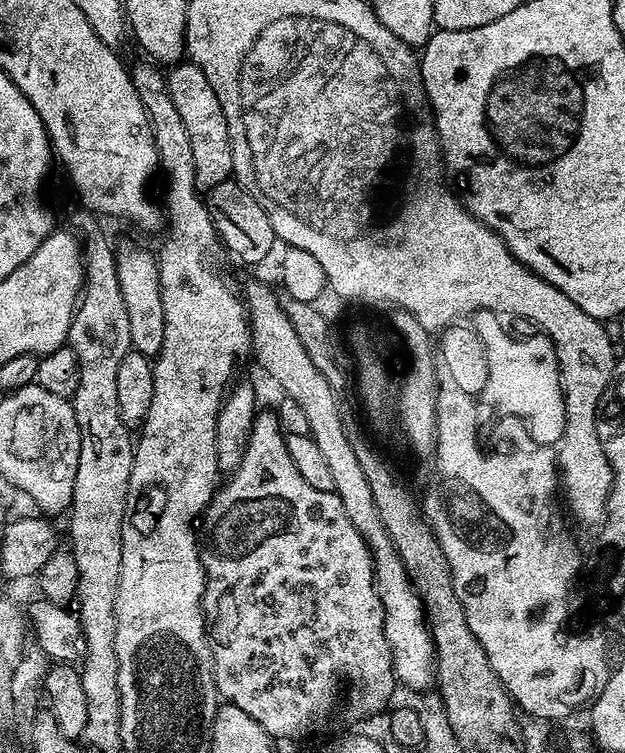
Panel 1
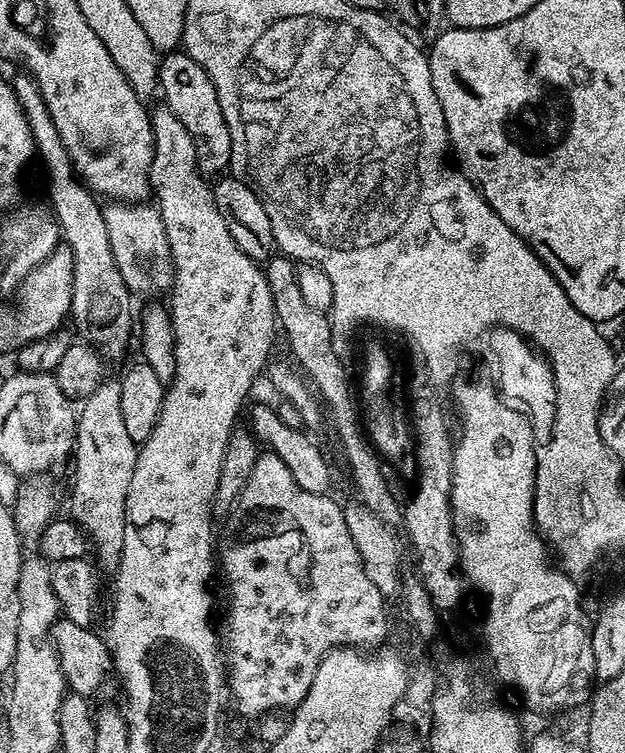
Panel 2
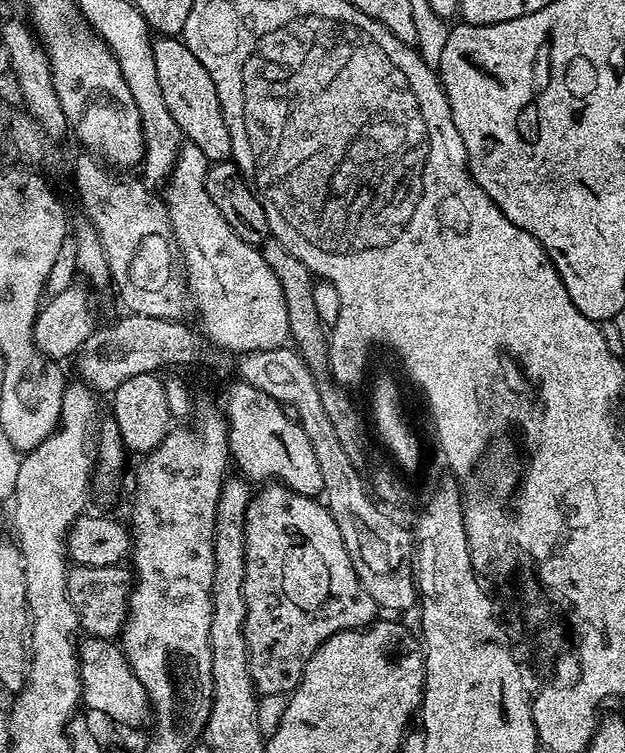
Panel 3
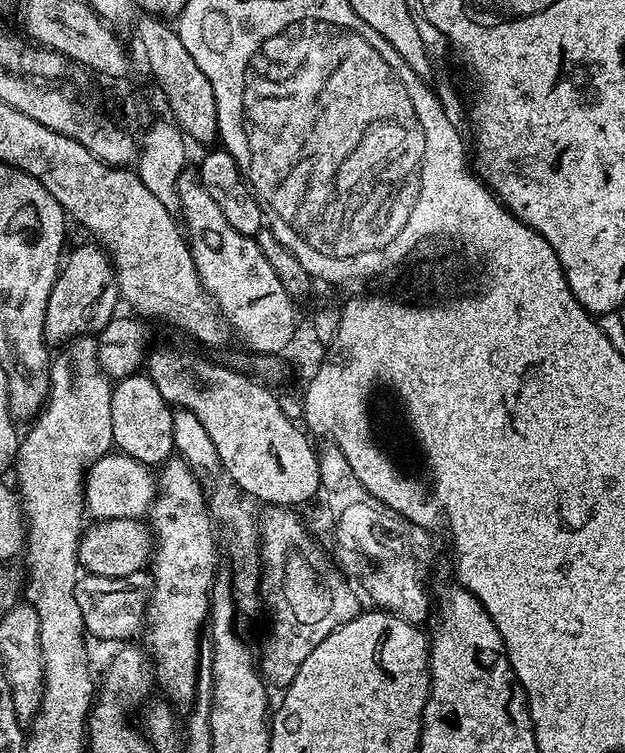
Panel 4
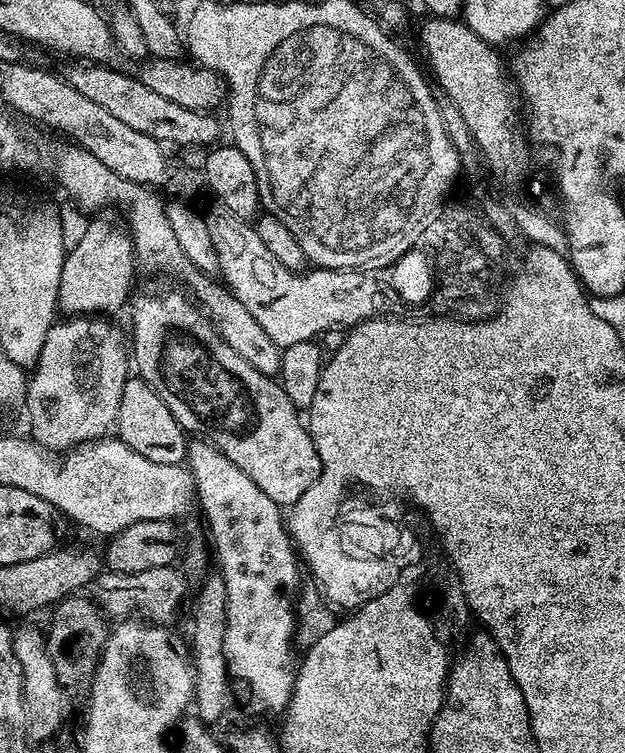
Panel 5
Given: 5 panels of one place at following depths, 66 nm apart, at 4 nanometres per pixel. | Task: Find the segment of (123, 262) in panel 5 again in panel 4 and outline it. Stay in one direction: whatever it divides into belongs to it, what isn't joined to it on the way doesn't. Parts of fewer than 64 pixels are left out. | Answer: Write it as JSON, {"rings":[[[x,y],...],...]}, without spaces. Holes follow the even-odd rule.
{"rings":[[[91,243],[78,245],[72,253],[69,251],[56,275],[46,302],[44,339],[49,345],[63,345],[87,332],[98,334],[117,315],[116,303],[119,305],[122,297],[116,284],[116,270],[107,251],[99,243]]]}

